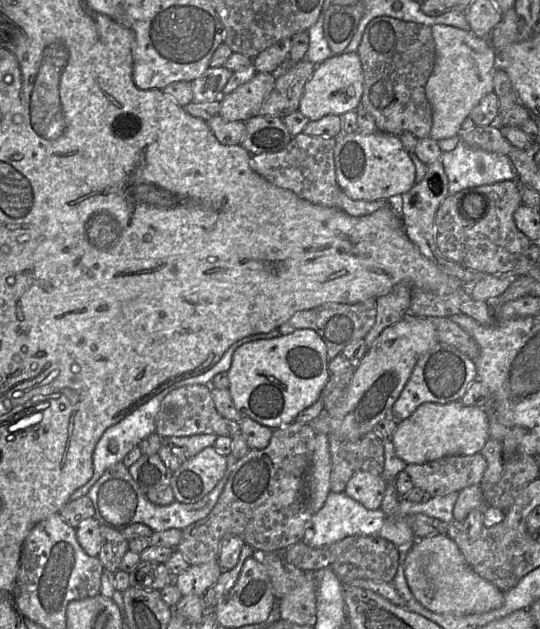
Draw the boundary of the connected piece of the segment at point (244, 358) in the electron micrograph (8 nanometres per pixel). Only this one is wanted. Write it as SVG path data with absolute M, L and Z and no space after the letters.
M298 329L288 335L246 342L238 347L232 356L227 371L231 398L242 416L250 417L258 423L277 429L293 421L305 408L312 405L322 392L330 378L327 347L323 339L313 329Z

